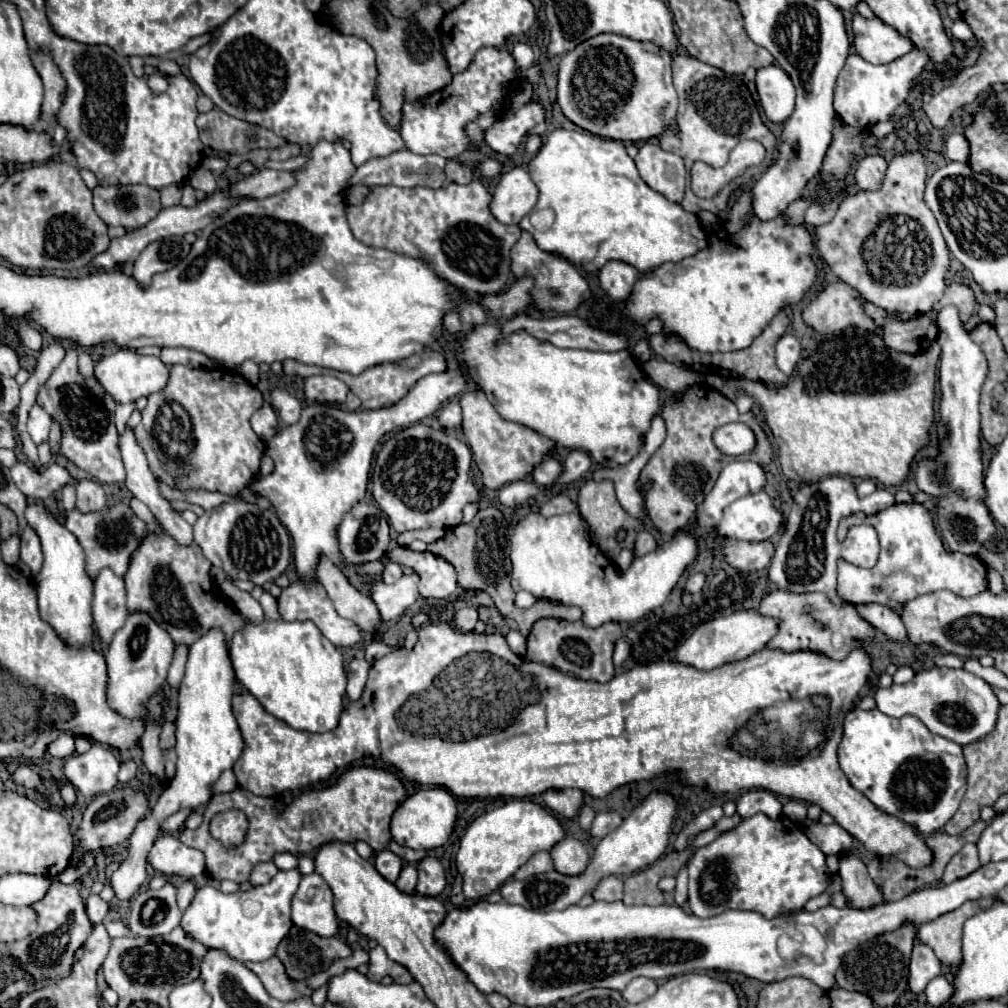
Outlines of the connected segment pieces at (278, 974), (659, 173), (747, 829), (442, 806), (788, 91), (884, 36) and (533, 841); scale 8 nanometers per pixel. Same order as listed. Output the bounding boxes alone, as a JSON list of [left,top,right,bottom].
[[247,956,333,1000],[635,142,688,202],[689,814,831,918],[391,788,457,850],[757,66,795,124],[853,16,913,64],[457,800,565,900]]

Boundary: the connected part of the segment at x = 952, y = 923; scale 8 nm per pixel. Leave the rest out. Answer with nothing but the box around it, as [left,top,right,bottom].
[917,896,995,966]

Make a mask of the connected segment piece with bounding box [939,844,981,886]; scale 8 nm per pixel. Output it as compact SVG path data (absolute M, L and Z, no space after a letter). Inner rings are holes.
M965 844L947 864L945 868L945 874L943 878L939 880L939 886L947 886L959 878L965 878L969 876L971 872L979 870L981 864L979 864L979 856L977 856L977 850L975 850L975 844Z

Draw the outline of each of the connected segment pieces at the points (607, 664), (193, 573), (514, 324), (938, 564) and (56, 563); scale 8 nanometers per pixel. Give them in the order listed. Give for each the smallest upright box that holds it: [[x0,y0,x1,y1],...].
[[527,620,621,682],[123,530,243,646],[503,314,627,352],[837,502,987,610],[25,504,93,646]]

